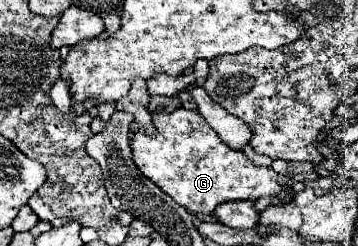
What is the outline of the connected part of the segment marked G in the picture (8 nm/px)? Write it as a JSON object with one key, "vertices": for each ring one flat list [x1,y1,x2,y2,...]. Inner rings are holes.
{"vertices":[[176,108,172,112,156,110,152,114,154,134,146,134,144,130,138,130,132,138,132,160,138,166,138,170,150,178,156,186,160,186,168,196,172,196,180,206,184,206,188,212,196,214,212,214,214,208,222,202,230,200,258,200,262,196,278,196,284,188,284,184,290,182,290,174,278,174,270,166,256,166,252,164,244,152,228,148,220,136,208,126,208,122,202,118,200,112]]}

